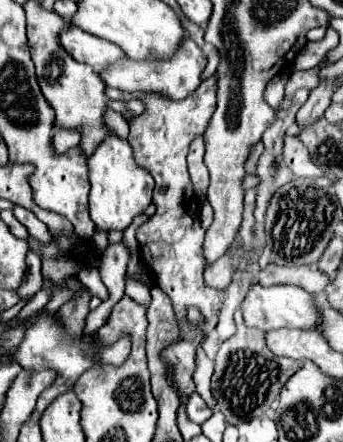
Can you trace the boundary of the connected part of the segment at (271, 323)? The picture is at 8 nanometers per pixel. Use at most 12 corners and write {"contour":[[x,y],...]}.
{"contour":[[252,281],[240,305],[248,327],[314,329],[312,295]]}

